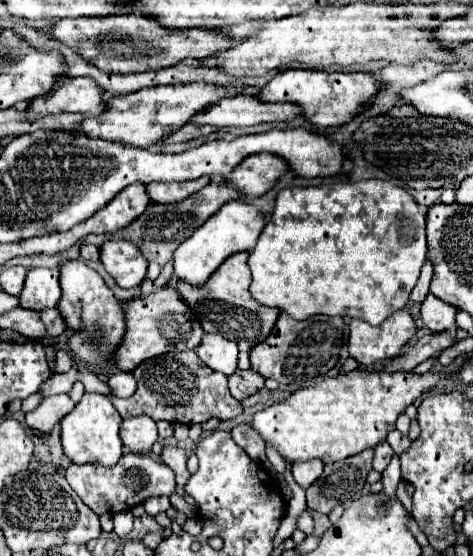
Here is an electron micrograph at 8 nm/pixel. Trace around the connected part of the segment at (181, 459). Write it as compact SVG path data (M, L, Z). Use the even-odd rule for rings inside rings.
M164 446L162 462L174 470L178 488L184 488L184 484L190 478L190 472L186 468L186 460L188 460L188 454L186 454L184 448L180 448L180 446Z

